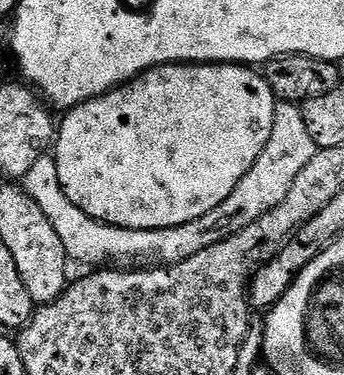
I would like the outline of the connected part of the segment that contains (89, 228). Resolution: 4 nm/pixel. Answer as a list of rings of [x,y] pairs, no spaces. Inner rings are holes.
[[[294,101],[278,102],[273,115],[273,131],[269,131],[269,143],[265,143],[265,151],[257,155],[257,163],[249,167],[245,179],[241,179],[241,183],[233,187],[233,195],[229,195],[229,199],[225,199],[221,207],[213,207],[209,215],[193,219],[193,223],[181,223],[177,227],[164,229],[122,229],[116,225],[107,225],[103,221],[95,221],[89,215],[85,215],[81,207],[77,207],[63,194],[57,175],[57,163],[51,155],[44,155],[37,159],[37,163],[33,163],[33,167],[29,167],[29,171],[21,179],[21,188],[33,199],[33,203],[37,203],[37,207],[41,207],[41,211],[45,211],[45,219],[53,223],[53,228],[56,229],[61,243],[65,243],[65,251],[72,262],[80,261],[83,265],[91,265],[87,267],[127,267],[130,266],[127,265],[130,261],[136,261],[134,264],[139,267],[162,267],[176,265],[189,259],[189,255],[197,255],[197,251],[205,251],[205,247],[213,247],[213,243],[232,233],[239,233],[245,227],[249,227],[249,223],[261,219],[265,211],[273,211],[273,207],[277,207],[277,203],[281,203],[281,199],[289,195],[289,187],[293,187],[297,175],[301,175],[303,168],[309,164],[309,159],[313,159],[315,151],[313,135],[309,135],[309,127],[305,127],[302,108]]]

